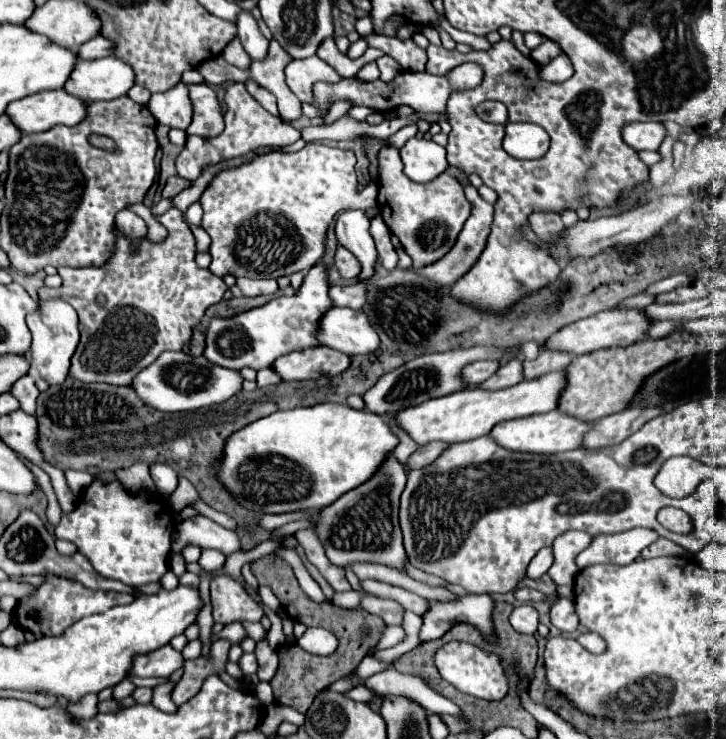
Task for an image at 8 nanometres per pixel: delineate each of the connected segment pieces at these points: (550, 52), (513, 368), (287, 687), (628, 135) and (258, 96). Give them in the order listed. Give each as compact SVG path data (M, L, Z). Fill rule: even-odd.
M544 41L540 47L536 47L534 51L532 51L532 55L530 55L530 59L534 59L534 63L538 63L540 67L544 67L546 63L550 63L554 57L558 57L558 53L560 53L560 47L558 47L558 43L554 43L554 41Z
M512 359L510 363L506 363L504 367L500 367L496 371L496 375L492 375L488 381L484 381L480 387L484 389L500 389L500 387L508 387L508 385L516 385L524 379L524 367L522 361Z
M272 555L262 557L262 559L252 563L252 573L258 579L260 587L268 585L272 589L272 593L282 603L286 615L290 615L292 619L298 619L306 627L324 627L324 629L332 631L338 639L336 651L332 655L326 655L326 657L306 653L300 647L280 647L278 649L280 667L278 667L274 679L270 681L270 685L274 689L274 699L278 705L288 705L300 713L306 713L306 709L310 707L310 703L314 701L314 695L318 691L332 685L332 681L338 681L338 677L348 675L350 671L354 671L354 667L358 667L358 663L362 661L366 651L378 643L378 639L384 631L384 621L376 615L366 613L364 609L340 609L340 607L332 605L330 601L314 603L300 589L298 581L292 573L292 567L284 559L274 559Z
M626 123L622 127L622 139L636 151L656 151L666 137L666 129L662 123Z
M252 80L246 81L245 87L252 97L257 100L264 109L272 115L279 115L276 98L272 95L272 93L270 93L267 89L260 87Z

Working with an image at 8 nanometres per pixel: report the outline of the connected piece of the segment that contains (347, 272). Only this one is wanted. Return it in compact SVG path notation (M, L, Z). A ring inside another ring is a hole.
M337 247L334 261L336 261L336 267L338 267L338 271L340 271L340 275L344 279L354 279L354 277L360 275L360 263L344 247Z

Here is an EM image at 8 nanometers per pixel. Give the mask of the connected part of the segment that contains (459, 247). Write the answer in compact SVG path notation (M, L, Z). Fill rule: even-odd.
M462 183L462 189L464 189L464 193L466 193L466 197L470 199L470 205L472 205L472 215L468 217L468 221L464 223L464 229L460 231L460 235L458 235L458 239L456 239L456 243L454 243L454 247L452 247L452 251L450 253L446 253L444 255L444 259L440 259L440 261L436 261L436 263L432 263L432 265L428 265L428 267L422 267L422 269L418 269L416 273L420 273L420 275L424 275L424 277L428 277L428 279L432 279L432 281L436 281L440 287L452 287L476 261L478 261L478 257L480 257L480 253L484 251L484 245L486 245L486 241L488 235L490 233L490 225L493 221L493 213L494 208L492 204L484 201L480 195L478 195L478 191L476 191L476 187L474 185L470 185L470 183Z

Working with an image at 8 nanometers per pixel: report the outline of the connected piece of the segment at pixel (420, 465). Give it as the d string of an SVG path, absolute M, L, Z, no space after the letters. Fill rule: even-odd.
M432 441L432 443L424 445L424 447L418 447L418 449L408 457L406 465L408 465L410 469L424 469L424 467L432 465L434 459L436 459L446 447L448 447L448 443L442 443L442 441Z

